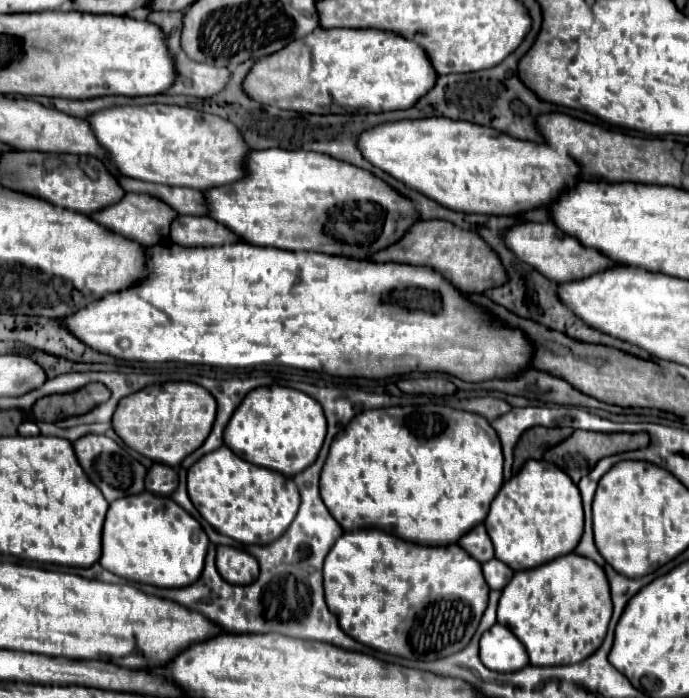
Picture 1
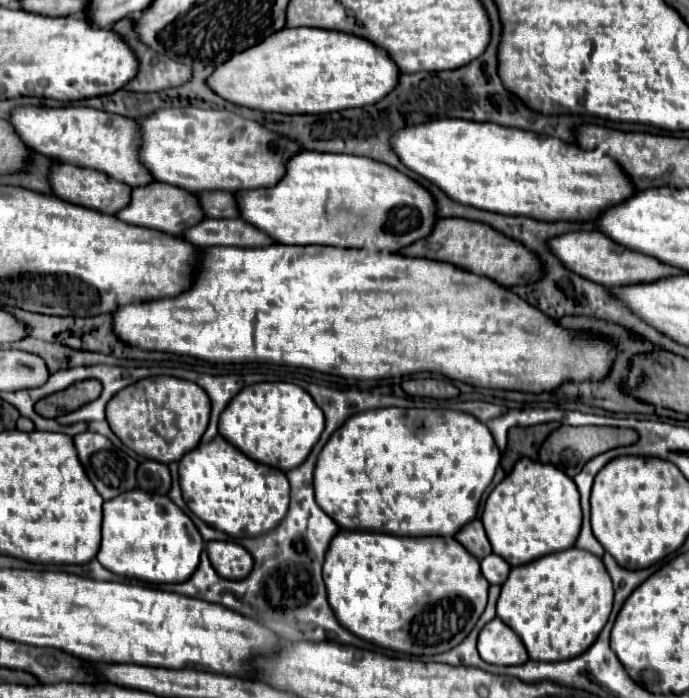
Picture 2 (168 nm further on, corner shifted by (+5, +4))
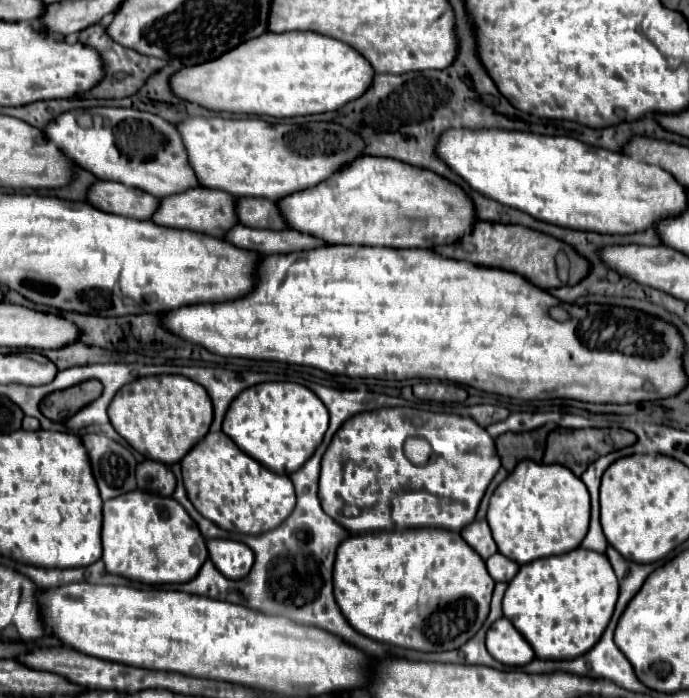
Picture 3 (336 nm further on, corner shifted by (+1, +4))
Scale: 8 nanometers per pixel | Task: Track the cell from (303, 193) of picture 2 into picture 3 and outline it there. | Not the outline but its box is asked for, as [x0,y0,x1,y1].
[276,155,474,249]

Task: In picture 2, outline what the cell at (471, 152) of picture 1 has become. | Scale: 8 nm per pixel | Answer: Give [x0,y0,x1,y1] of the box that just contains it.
[392,121,636,223]

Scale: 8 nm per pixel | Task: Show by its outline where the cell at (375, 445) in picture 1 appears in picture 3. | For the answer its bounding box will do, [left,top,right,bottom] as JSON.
[320,407,500,533]

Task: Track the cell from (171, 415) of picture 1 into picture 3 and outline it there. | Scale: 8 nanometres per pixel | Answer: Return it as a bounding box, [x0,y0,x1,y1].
[108,375,212,465]

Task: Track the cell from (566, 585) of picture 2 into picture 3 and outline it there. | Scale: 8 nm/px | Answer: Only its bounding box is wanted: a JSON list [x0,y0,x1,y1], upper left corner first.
[502,547,618,659]

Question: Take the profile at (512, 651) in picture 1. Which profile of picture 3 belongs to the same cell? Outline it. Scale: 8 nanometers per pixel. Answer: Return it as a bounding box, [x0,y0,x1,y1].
[486,617,534,667]

